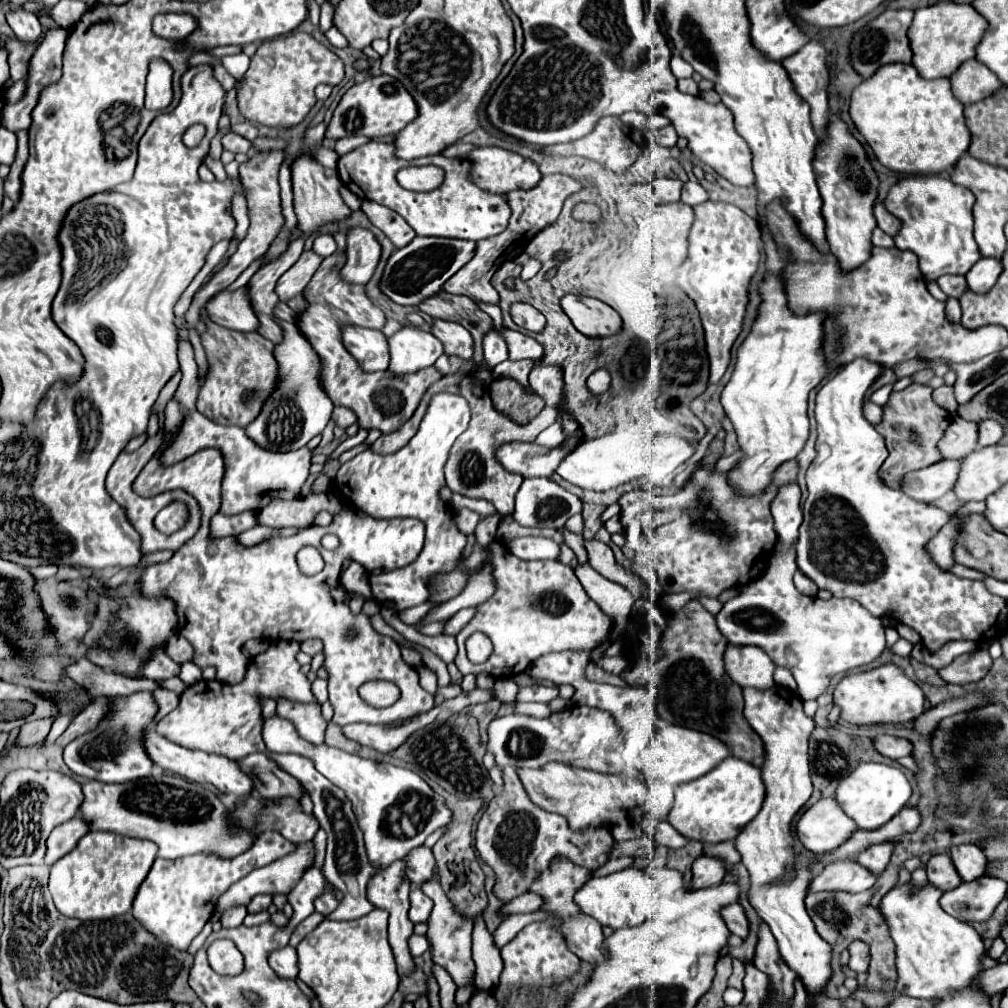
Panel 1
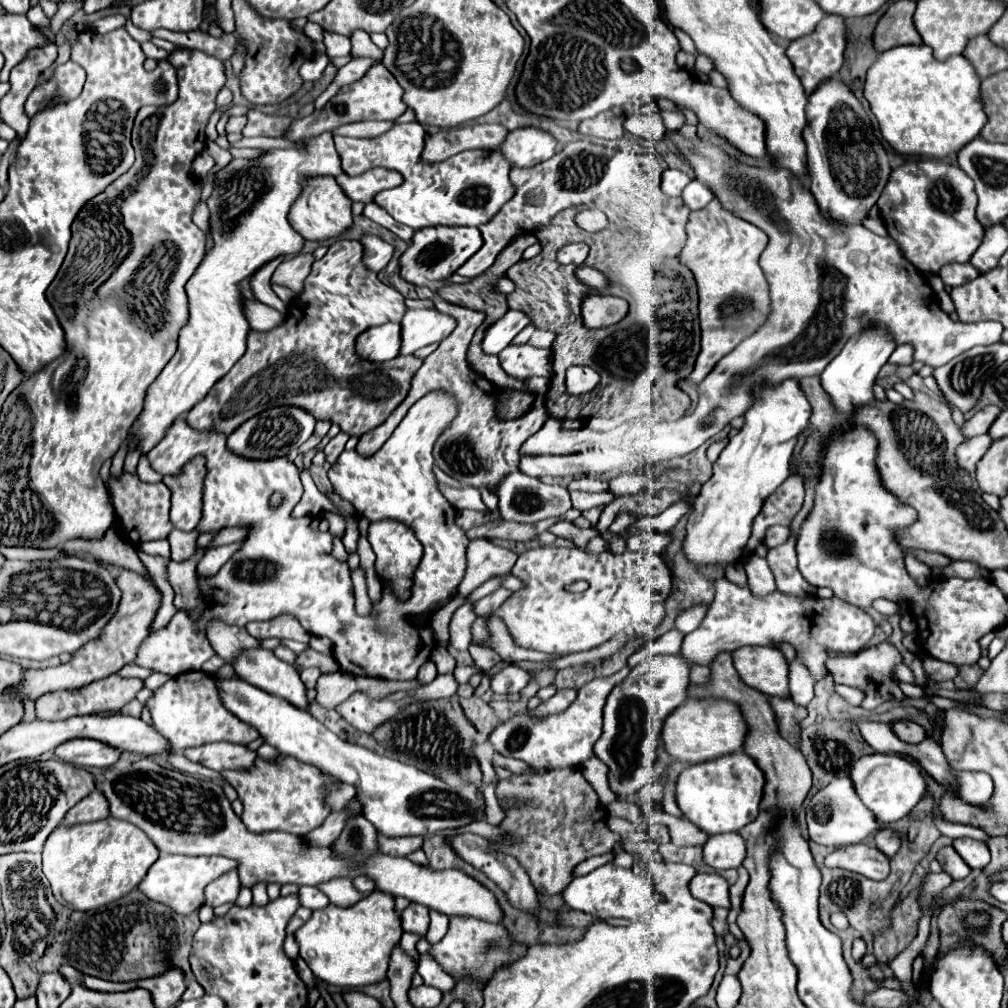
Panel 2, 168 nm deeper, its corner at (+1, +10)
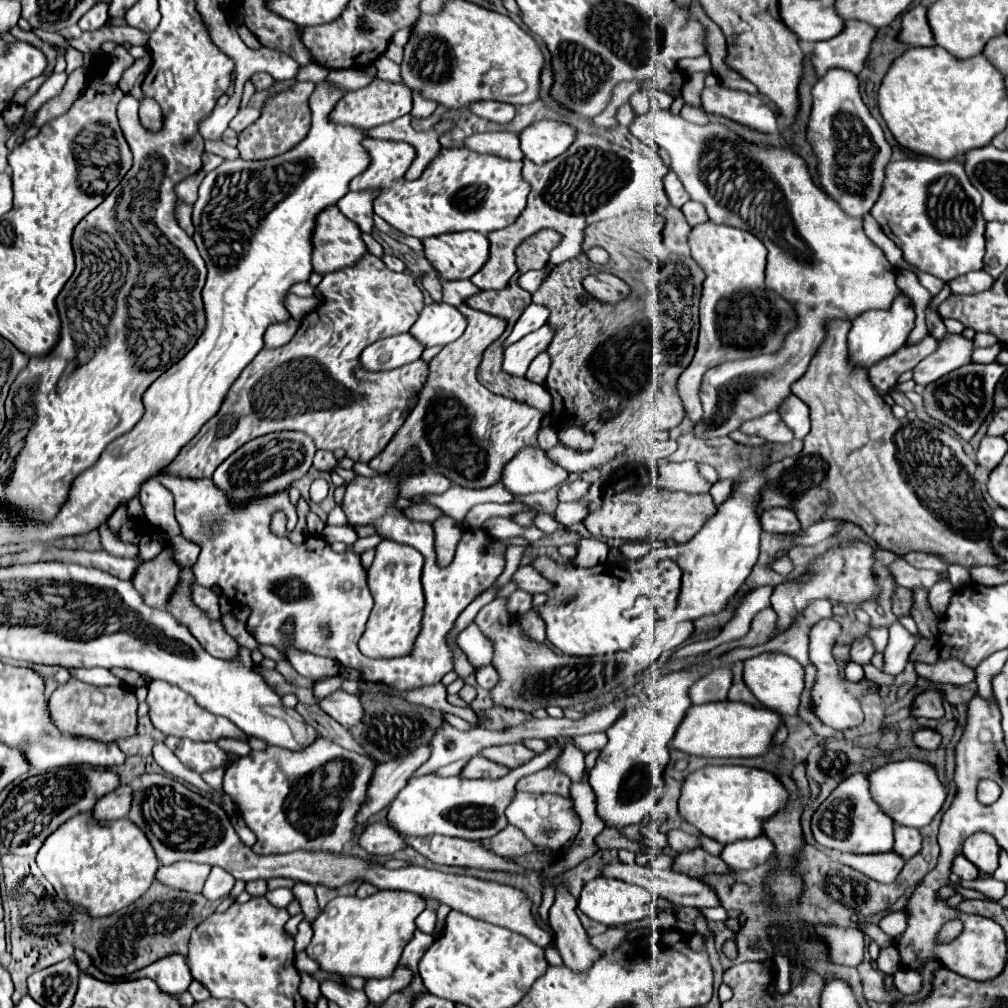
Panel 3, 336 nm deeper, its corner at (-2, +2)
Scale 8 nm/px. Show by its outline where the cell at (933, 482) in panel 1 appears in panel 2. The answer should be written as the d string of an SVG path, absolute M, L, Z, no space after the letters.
M989 434L969 438L965 444L961 444L961 448L957 448L957 462L961 462L965 470L975 472L975 464L983 458L983 454L991 448L991 444L993 438Z

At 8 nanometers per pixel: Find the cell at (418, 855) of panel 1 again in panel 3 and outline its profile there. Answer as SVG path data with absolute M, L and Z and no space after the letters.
M384 822L368 824L364 828L358 844L370 856L388 856L388 854L396 854L396 852L408 848L406 840L400 834L396 834L392 828L388 828L388 824L384 824Z

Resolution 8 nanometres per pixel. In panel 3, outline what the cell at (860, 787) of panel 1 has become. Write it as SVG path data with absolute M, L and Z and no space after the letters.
M902 760L902 762L884 764L884 768L878 768L876 772L868 774L868 782L870 782L872 800L876 800L880 810L886 816L894 818L896 824L904 824L904 826L922 828L924 824L930 824L946 798L946 788L938 780L934 768L918 760Z

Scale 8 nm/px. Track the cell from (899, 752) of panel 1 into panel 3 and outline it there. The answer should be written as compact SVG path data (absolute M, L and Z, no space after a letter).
M928 728L914 732L912 740L914 740L914 744L918 748L924 748L924 750L936 750L940 746L940 742L942 742L940 734L936 730L928 730Z

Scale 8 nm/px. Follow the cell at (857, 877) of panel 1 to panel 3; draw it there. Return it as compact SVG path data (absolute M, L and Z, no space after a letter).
M882 852L882 854L840 854L838 860L842 864L848 864L850 868L862 872L864 876L882 882L882 884L890 884L896 880L896 876L900 874L900 870L904 868L904 858L900 858L896 852Z

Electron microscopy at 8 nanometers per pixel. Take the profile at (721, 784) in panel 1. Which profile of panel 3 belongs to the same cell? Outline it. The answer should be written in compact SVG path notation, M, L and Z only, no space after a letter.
M704 766L682 784L678 810L684 820L694 824L698 832L720 842L730 844L762 834L762 822L776 814L788 798L786 788L772 772L748 766Z

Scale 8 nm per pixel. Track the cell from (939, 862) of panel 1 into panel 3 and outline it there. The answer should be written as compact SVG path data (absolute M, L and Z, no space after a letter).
M958 854L952 862L952 872L958 874L962 880L976 880L978 878L978 870L974 868L972 862L968 862L962 854Z

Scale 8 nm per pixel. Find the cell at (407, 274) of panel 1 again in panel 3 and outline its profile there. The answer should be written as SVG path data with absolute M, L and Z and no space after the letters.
M456 232L424 238L428 262L438 272L440 280L472 278L474 272L488 260L488 238L480 232Z

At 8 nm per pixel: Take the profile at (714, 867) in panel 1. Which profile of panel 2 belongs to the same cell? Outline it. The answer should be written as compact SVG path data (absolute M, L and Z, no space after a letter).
M731 832L731 834L717 834L709 836L707 844L703 846L703 856L705 862L717 870L723 868L739 868L743 858L745 858L747 846L741 834Z

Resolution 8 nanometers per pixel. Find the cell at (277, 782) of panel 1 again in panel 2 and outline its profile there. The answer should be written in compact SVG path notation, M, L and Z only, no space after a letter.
M213 742L213 744L203 744L199 748L197 746L185 748L185 758L203 764L215 772L223 772L223 770L249 768L249 764L253 764L257 754L241 744Z

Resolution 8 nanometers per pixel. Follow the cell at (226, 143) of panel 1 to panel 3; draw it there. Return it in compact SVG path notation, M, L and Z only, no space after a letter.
M242 108L242 110L238 110L238 114L232 118L230 128L232 128L234 132L240 132L240 130L248 128L252 122L256 122L258 116L260 116L260 110L254 110L254 108Z

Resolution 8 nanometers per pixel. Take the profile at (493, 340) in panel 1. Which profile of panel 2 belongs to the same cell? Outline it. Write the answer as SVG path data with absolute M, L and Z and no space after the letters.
M509 310L497 324L493 324L487 330L485 340L483 340L483 352L485 354L499 354L529 324L531 324L531 318L525 316L525 312Z

